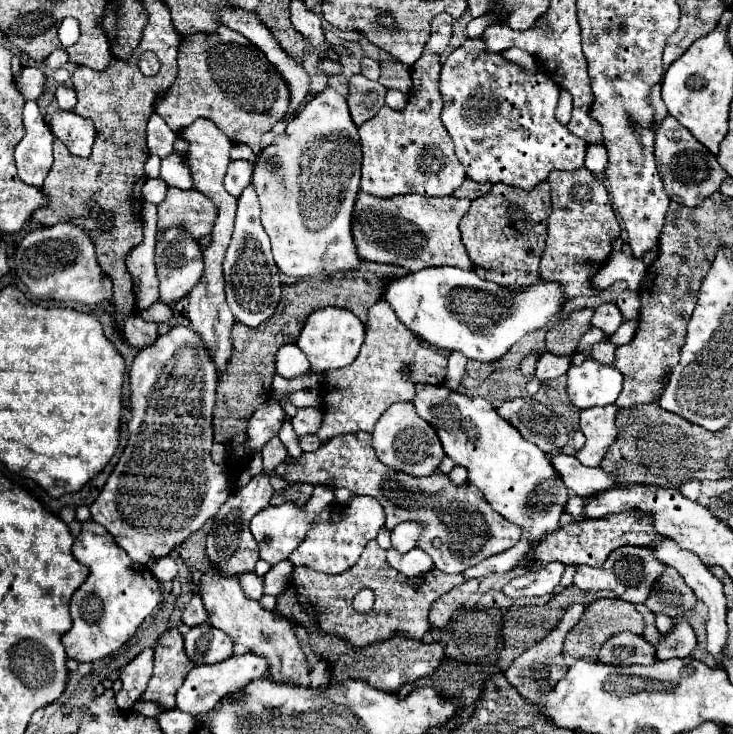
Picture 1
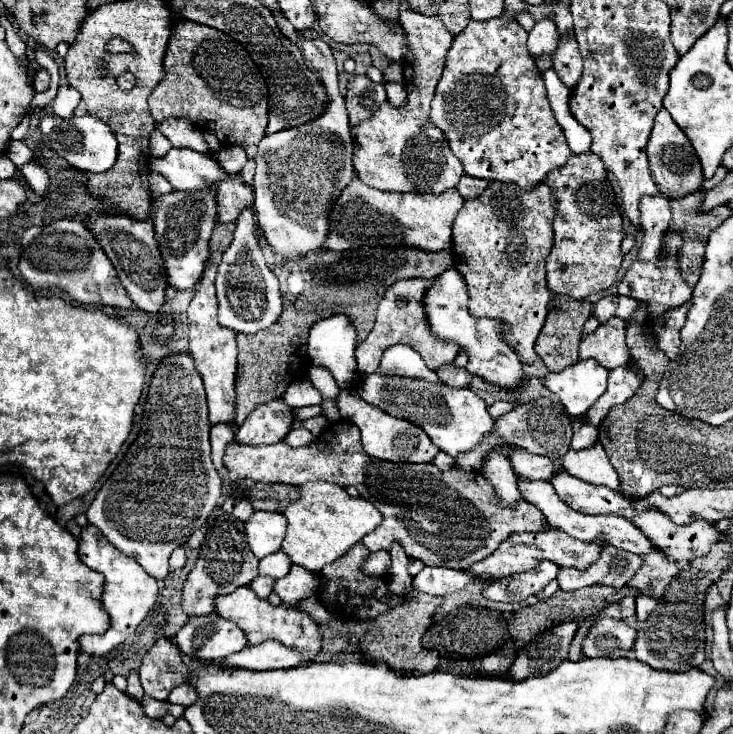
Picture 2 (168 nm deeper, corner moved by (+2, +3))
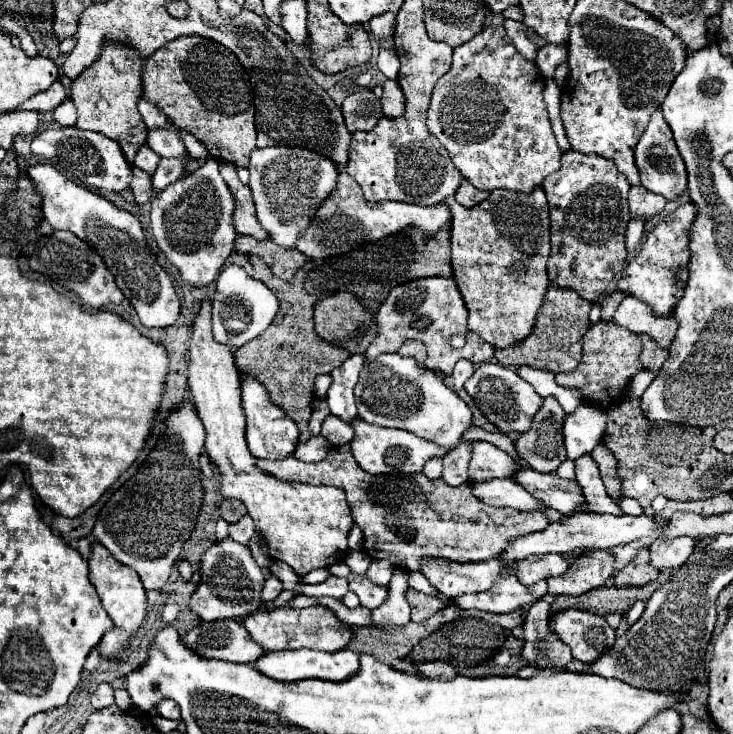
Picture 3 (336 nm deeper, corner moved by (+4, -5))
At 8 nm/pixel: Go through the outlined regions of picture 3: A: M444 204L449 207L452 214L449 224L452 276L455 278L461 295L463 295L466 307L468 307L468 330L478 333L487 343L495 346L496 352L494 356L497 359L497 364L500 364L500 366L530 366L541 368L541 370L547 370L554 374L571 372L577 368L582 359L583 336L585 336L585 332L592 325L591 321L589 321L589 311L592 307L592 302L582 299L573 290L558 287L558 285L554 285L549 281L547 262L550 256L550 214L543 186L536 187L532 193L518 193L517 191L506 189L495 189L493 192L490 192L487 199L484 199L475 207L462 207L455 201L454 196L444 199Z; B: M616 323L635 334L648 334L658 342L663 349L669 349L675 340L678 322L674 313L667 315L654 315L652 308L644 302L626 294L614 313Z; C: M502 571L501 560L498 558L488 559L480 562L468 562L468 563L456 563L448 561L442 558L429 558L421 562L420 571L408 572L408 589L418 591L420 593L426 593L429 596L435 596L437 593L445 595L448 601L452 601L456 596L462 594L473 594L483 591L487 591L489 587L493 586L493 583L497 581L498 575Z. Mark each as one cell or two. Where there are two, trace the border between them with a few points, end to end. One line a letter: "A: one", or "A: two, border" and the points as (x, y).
A: two, border (550, 283), (536, 312), (531, 331), (515, 344), (496, 348)
B: one
C: two, border (420, 571), (428, 582), (438, 592)

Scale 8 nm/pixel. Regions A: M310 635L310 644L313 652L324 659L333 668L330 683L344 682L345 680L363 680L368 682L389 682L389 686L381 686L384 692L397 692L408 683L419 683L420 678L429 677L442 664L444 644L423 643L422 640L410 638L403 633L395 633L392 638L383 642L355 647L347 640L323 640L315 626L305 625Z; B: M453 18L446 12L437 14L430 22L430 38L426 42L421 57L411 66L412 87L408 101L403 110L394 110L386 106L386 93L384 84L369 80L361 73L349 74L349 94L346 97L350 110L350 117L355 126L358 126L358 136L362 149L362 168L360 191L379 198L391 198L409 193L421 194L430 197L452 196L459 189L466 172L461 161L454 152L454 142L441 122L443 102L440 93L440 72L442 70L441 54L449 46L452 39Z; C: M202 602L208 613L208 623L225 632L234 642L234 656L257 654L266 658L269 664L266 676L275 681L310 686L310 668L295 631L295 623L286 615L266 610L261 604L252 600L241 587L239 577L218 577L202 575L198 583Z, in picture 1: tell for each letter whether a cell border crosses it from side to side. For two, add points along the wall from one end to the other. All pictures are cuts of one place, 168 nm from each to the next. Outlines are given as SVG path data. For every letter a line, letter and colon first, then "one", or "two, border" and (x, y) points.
A: one
B: two, border (385, 105), (372, 117), (358, 126)
C: one

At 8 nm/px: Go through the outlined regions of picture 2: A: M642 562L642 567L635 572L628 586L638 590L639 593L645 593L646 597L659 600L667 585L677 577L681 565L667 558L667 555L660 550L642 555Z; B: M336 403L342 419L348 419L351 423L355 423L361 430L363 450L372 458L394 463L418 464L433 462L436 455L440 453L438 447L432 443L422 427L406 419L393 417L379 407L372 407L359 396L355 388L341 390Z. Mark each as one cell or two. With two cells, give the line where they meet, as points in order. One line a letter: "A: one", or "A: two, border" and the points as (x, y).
A: one
B: one

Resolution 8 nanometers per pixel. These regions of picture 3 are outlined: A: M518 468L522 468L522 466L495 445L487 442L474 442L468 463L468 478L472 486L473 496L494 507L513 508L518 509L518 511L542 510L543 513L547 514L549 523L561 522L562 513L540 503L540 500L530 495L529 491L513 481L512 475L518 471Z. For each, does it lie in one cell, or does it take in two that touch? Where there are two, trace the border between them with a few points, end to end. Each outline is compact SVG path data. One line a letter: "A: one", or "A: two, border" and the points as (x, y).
A: two, border (511, 478), (495, 477), (471, 483)

